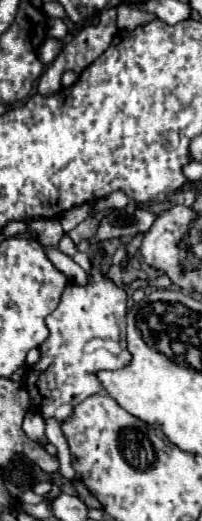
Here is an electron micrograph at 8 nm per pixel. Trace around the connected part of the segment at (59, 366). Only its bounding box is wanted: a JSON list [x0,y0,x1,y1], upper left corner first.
[25,268,131,420]

